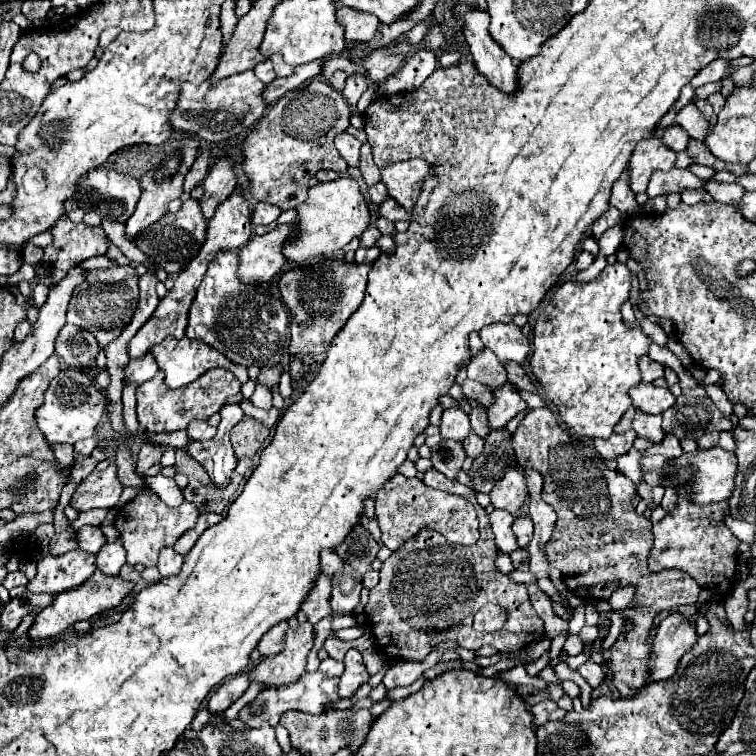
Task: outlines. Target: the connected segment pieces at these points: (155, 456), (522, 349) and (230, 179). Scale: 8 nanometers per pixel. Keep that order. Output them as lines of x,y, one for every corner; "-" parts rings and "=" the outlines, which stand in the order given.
147,444
147,446
143,446
143,448
139,450
137,458
135,458
139,474
145,474
147,468
151,468
155,462
159,462
165,450
167,450
167,448
161,448
161,446
157,446
157,444
=
513,322
509,324
491,324
485,326
481,332
483,344
495,352
499,362
523,362
529,354
529,340
523,336
521,328
=
219,158
217,164
211,168
207,178
201,184
203,196
199,200
201,212
205,220
211,220
217,206
231,196
235,190
235,164
231,158

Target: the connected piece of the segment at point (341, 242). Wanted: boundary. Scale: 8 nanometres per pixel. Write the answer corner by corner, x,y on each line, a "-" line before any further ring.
341,176
333,182
319,182
317,186
311,186
307,200
299,204
295,212
297,234
289,238
289,242
285,242
283,246
283,256
291,262
305,262
309,258
341,250
345,244
351,242
351,238
361,236
365,228
371,224
367,202
359,192
359,184
349,176

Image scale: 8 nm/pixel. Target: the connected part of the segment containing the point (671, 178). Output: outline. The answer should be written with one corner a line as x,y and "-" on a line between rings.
673,168
669,172
657,172
651,174
647,194
659,196
659,194
669,194
669,192
681,192
683,188
703,188
703,180
699,180
693,172
689,170
679,170

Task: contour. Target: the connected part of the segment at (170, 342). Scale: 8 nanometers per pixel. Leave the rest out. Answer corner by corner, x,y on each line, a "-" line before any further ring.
167,336
161,344
153,346
151,352
153,352
153,356
155,356
159,368
165,370
165,384
167,384
169,388
187,386
189,382
193,382
195,378
199,378
201,374
205,374
207,370
213,370
213,368
231,370
241,382
247,382
247,380
249,380
245,366
231,362
231,360
225,358
221,352
217,352
215,348
211,348
209,344
205,344
205,342
201,342
201,340
191,340
191,338
187,338
187,336
183,336
181,340
177,340
177,338
173,338
173,336

